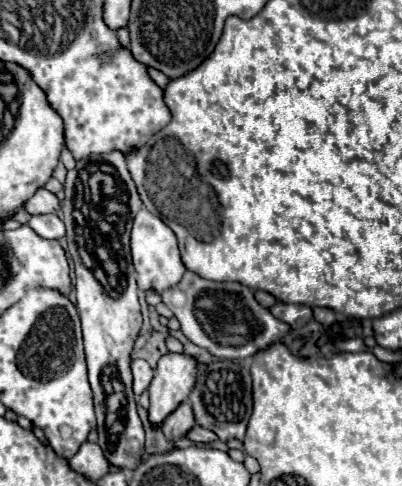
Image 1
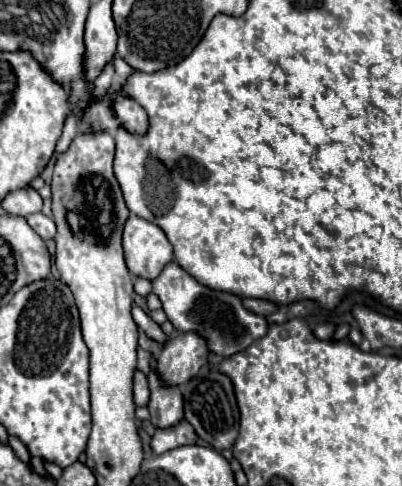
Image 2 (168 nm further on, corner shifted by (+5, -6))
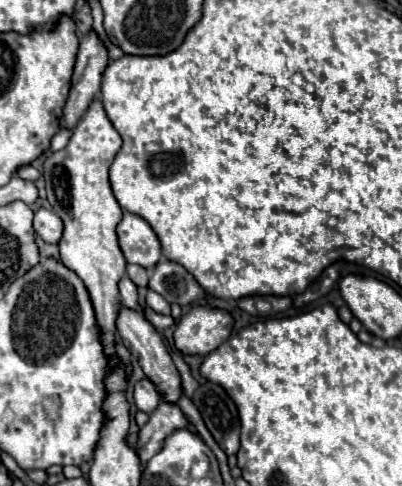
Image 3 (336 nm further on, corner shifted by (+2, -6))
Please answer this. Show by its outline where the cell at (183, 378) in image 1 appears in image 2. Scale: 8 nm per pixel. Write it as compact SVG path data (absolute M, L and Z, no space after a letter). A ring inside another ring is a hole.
M183 332L169 340L163 352L157 356L157 370L165 384L181 384L191 380L199 368L207 362L209 348L205 338L195 332Z

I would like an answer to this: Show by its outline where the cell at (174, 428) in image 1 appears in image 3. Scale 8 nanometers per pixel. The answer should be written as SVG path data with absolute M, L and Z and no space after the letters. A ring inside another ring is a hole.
M122 306L120 310L120 316L118 316L118 336L122 340L122 344L134 354L134 358L138 358L144 374L152 380L152 384L156 384L156 390L162 398L162 402L168 402L168 404L176 404L182 396L182 378L162 342L162 336L156 332L156 328L144 318L142 312L134 312L134 310L128 310Z

